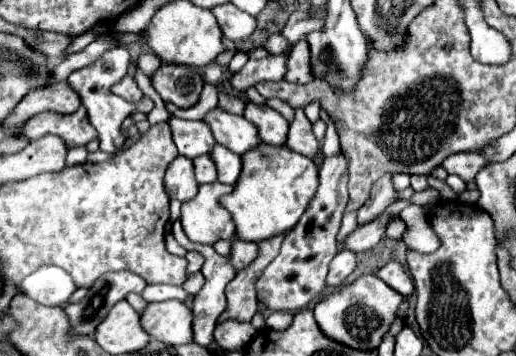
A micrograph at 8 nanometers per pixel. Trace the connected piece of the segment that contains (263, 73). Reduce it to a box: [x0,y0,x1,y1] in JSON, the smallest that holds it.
[231,52,289,92]

